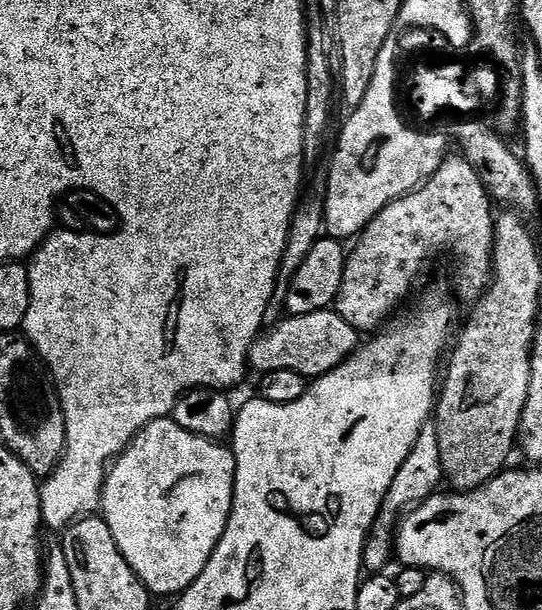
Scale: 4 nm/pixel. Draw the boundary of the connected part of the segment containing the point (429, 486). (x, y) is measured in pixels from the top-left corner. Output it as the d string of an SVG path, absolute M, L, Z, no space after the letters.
M427 426L418 434L418 442L414 442L414 450L410 450L406 462L402 462L402 470L398 470L398 474L394 474L394 482L384 499L384 507L380 510L380 518L374 525L374 534L369 535L364 545L364 568L369 573L376 574L387 569L384 567L387 566L388 559L390 561L393 559L394 540L390 533L393 531L401 513L428 499L439 489L436 487L442 484L443 480L442 454L438 454L438 434L435 427Z

